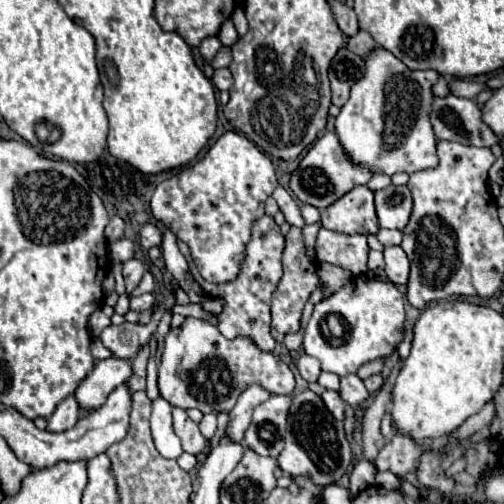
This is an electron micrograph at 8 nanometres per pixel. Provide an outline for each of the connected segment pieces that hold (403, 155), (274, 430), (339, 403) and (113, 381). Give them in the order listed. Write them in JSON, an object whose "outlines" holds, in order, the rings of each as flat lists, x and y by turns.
{"outlines":[[[375,46,363,60,365,76,353,84,351,96,335,120,335,130,347,156,355,164,381,170,387,176,437,168,437,136,431,126,435,96,431,88,439,74,433,70,409,70,381,46]],[[273,394,267,402,259,404,253,412,253,420,245,432,243,444,259,456,277,458,283,448,283,434,287,428,289,396]],[[325,390,321,398,323,398,323,402,325,402,327,410,333,414,333,418,335,418,335,420,339,420,339,422,343,422,343,420,345,420,345,406,347,406,347,404,341,400,339,392]],[[115,356,99,360,91,370,91,374,75,390,75,398,79,406,87,410,99,408,117,386,129,382,131,374,133,370,127,360]]]}

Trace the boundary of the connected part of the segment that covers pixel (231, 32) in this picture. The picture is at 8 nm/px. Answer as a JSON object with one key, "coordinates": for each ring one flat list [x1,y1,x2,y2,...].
{"coordinates":[[225,20,225,24,221,26,221,30,219,30,219,40,223,42,223,44,227,44,227,46,233,46,235,42,237,42,237,32,235,32,235,28,233,28,233,22,231,20]]}

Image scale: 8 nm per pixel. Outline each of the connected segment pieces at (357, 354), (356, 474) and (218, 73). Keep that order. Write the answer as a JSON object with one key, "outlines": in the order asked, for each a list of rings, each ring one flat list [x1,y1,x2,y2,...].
{"outlines":[[[357,276,345,288,321,300,305,328,303,350,321,362,321,370,337,376,355,374,369,360,389,356,403,340,405,298,395,284]],[[355,466,353,472,351,472,349,492,353,496,357,496,361,490,365,490,367,486,375,484,375,476,377,476,377,468,375,466]],[[217,68,211,80,219,90,229,90,233,86,233,76,231,76,231,72,227,68]]]}

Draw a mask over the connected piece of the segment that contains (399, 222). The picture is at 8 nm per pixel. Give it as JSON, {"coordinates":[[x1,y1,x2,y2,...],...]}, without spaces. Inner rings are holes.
{"coordinates":[[387,186,375,192,375,208,381,228,403,230,411,214,411,192,407,186]]}

